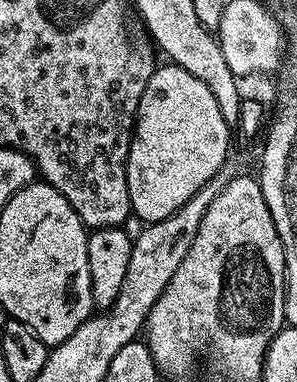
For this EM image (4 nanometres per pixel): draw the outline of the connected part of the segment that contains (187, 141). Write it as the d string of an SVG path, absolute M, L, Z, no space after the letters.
M169 62L163 65L163 68L162 65L155 67L152 78L148 78L148 86L144 86L126 159L130 211L146 224L154 224L180 210L180 206L184 206L184 202L200 190L200 186L222 169L228 162L229 156L226 155L230 152L230 132L232 136L231 125L220 114L220 106L216 106L212 90L180 65Z

